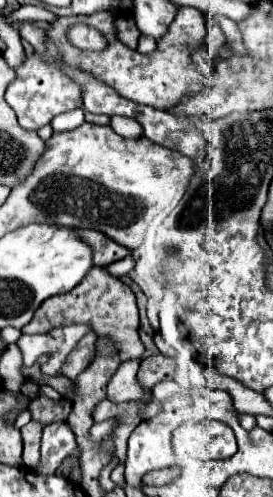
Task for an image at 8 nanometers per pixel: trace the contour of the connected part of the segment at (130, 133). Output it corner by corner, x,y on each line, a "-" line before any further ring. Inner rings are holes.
112,115
110,117
110,127
124,139
140,139
144,135
144,129
136,119
122,117
122,115

